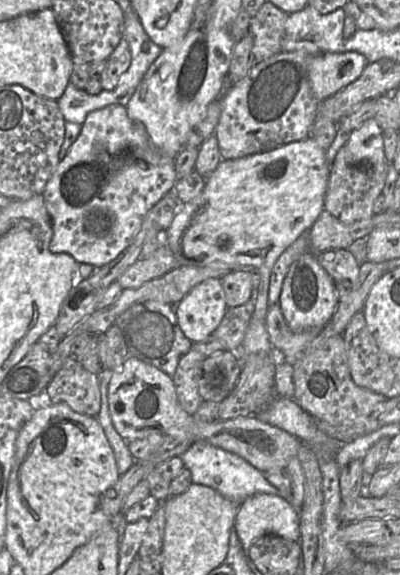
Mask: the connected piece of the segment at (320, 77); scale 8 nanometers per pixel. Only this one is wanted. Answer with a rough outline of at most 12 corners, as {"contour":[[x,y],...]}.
{"contour":[[355,51],[308,59],[311,91],[323,101],[368,65]]}

